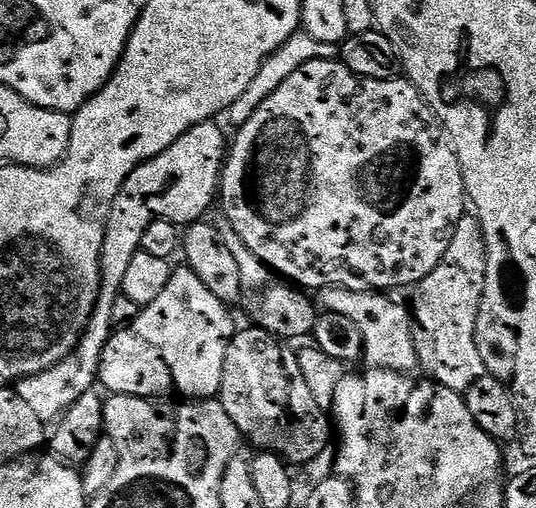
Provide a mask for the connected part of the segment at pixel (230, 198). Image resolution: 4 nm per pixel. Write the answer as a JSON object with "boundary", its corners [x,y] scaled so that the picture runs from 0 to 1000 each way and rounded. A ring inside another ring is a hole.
{"boundary":[[[584,114],[547,138],[479,211],[472,226],[450,248],[442,274],[433,274],[412,339],[409,368],[409,413],[420,419],[418,435],[483,504],[504,533],[526,539],[526,549],[552,559],[576,575],[597,575],[610,567],[647,567],[655,575],[694,579],[698,575],[733,575],[739,563],[776,565],[826,512],[834,480],[849,465],[856,433],[869,427],[871,392],[868,356],[860,344],[860,325],[845,283],[830,262],[830,250],[815,234],[815,222],[793,201],[769,161],[754,150],[700,157],[668,154],[646,134],[642,122],[614,114]]]}

